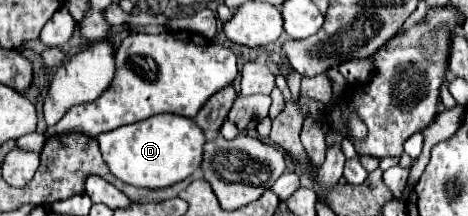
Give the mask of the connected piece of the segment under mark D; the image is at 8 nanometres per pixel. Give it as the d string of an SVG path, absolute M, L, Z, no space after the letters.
M156 114L142 122L104 132L96 140L100 144L104 162L118 180L136 188L156 190L182 182L200 168L204 132L192 118Z

